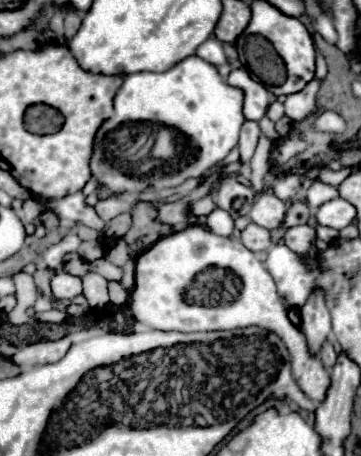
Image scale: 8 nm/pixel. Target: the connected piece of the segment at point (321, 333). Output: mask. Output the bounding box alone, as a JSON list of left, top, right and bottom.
[300,291,332,355]

